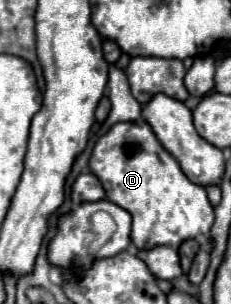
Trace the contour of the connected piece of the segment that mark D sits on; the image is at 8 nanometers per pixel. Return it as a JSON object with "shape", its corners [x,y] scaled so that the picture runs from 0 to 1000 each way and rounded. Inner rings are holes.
{"shape":[[[628,391],[489,411],[420,464],[420,477],[403,490],[403,516],[385,530],[385,549],[446,602],[463,655],[567,701],[567,714],[576,714],[567,786],[584,799],[584,813],[654,819],[671,806],[784,806],[801,786],[905,773],[905,753],[922,740],[922,681],[896,655],[887,615],[844,609],[810,589],[810,576],[784,563],[775,536],[680,464],[680,451],[662,444],[662,431]]]}

